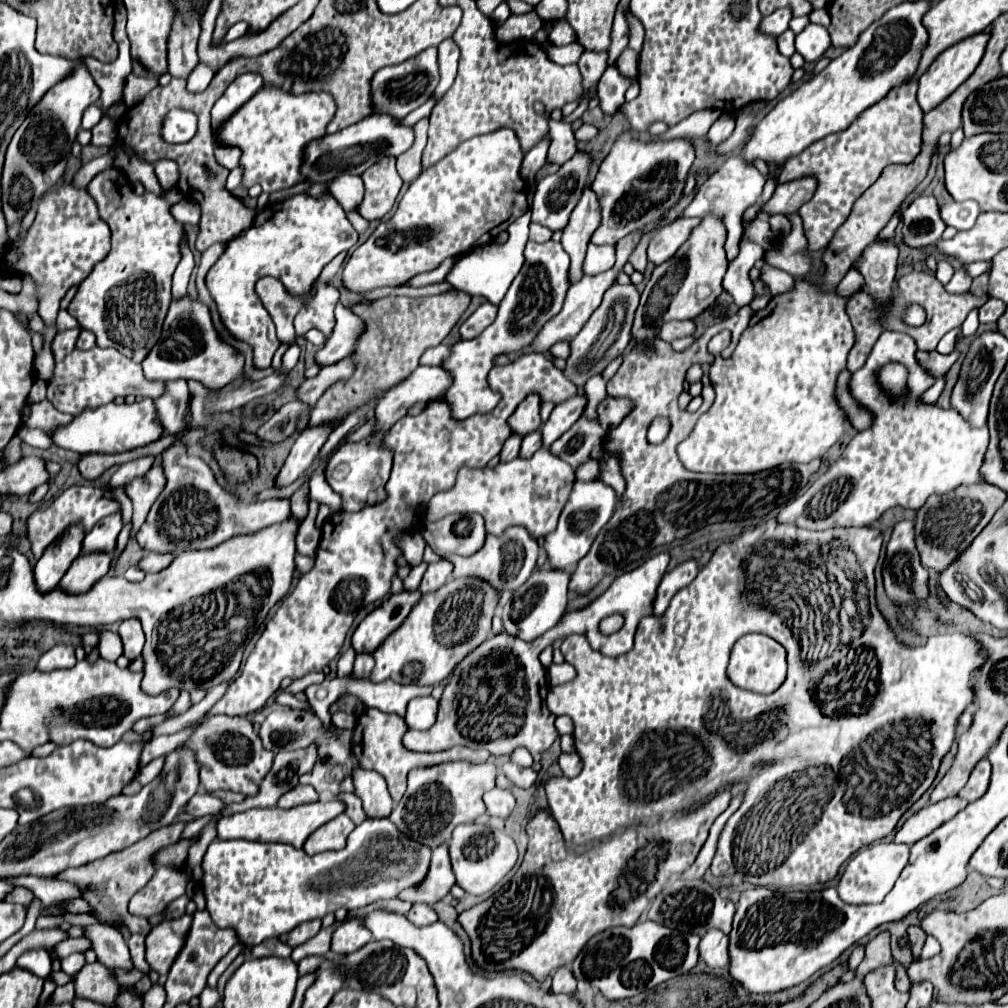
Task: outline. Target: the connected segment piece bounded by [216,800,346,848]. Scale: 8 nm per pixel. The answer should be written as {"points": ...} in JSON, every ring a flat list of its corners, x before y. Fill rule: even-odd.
{"points":[[328,800,328,802,312,802,304,806,296,806,290,810,282,810,278,806,274,808,252,808,246,812,238,812,232,816,224,816,218,820,218,838,222,840,254,840,254,842,284,842,292,844,294,848,302,848,306,838,318,830,322,824,334,820,338,814,346,810,346,804,342,800]]}

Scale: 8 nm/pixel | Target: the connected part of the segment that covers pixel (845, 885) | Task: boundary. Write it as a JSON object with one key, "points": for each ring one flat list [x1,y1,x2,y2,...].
{"points":[[880,842,872,844,864,850,860,850,846,866,836,890,838,896,846,904,868,904,868,902,882,902,884,896,892,890,896,878,900,876,900,870,908,862,908,850,910,846,906,844,896,844,896,842]]}

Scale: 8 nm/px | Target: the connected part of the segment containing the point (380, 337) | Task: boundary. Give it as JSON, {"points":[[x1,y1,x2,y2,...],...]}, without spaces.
{"points":[[452,288,448,292,428,298,400,296,400,310,396,310,394,314,392,310,386,310,388,308,386,302,384,308,382,304,378,306,378,302,360,302,350,306,352,314,364,318,364,332,360,334,358,344,352,352,352,360,356,366,354,374,344,382,338,380,322,394,322,398,310,412,308,426,314,426,316,422,328,422,328,418,346,418,366,400,382,396,386,390,402,382,408,374,412,374,412,370,418,368,418,358,422,356,422,352,430,346,438,346,448,336,452,326,466,312,468,304,470,296,462,290]]}

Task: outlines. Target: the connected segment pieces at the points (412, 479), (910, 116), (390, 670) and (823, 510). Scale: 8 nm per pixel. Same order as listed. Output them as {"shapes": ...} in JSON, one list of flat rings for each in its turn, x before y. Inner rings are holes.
{"shapes":[[[524,354,516,362,508,366,494,366,488,374,488,382,492,390,502,394,500,404,492,414,480,414,466,418,464,422,452,422,448,414,448,404,442,400,430,402,418,416,404,416,396,426,390,430,386,442,394,452,394,466,392,466,392,476,388,480,388,498,382,504,368,506,360,512,354,514,344,514,334,512,328,520,326,526,322,526,322,540,318,544,316,552,316,562,314,568,308,574,302,574,294,592,288,594,282,602,280,608,276,610,274,618,266,624,266,630,260,634,252,654,248,656,242,672,236,676,236,680,228,686,226,694,208,710,208,716,212,714,228,714,228,716,246,716,256,710,260,710,266,700,280,688,280,682,284,678,302,678,308,672,320,672,324,666,328,666,340,652,346,632,350,630,354,616,360,606,366,602,376,602,384,598,390,592,390,578,396,574,396,556,400,556,400,550,396,548,396,536,402,532,414,530,420,524,420,514,428,500,442,490,448,490,456,482,456,474,460,466,470,466,470,468,482,468,486,466,494,456,500,454,504,442,512,434,508,426,508,418,532,390,540,390,542,400,552,400,556,404,564,402,572,394,576,394,576,386,552,364,544,358,544,354]],[[912,80,904,86,898,86,896,90,892,90,886,98,882,98,876,106,870,106,856,122,852,122,852,126,848,126,848,130,844,130,844,134,834,134,828,138,822,138,820,142,814,142,812,146,808,146,808,150,788,158,780,170,780,178,778,182,792,182,804,176,812,176,816,178,816,192,814,196,800,206,798,214,802,216,804,222,804,236,808,240,808,250,816,252,828,246,828,242,832,240,836,228,848,218,854,202,858,196,862,196,884,172,886,166,890,164,910,164,914,162,914,158,920,154,920,146,922,146,922,110,916,102,916,88,918,84]],[[480,578,448,580,442,588,422,596,404,624,392,632,374,652,376,666,370,672,372,682,394,680,398,684,432,686,444,680,474,648,490,634,490,624,500,600,500,592]],[[882,334,878,338,878,342,874,344,866,364,856,370,850,376,848,388,850,388,850,396,864,406,866,410,870,410,872,414,872,424,870,428,858,432,846,446,846,450,842,452,842,456,828,468,828,472,824,472,800,498,792,500,790,504,786,504,780,514,778,514,778,522,786,522,786,524,796,524,800,528,808,528,808,530,826,530,826,528,834,528,834,526,870,526,874,520,878,520,888,508,894,506,902,506,902,508,912,508,918,510,928,496,932,494,948,494,950,490,962,486,962,484,974,484,974,482,982,482,980,476,980,466,984,460,984,452,988,448,988,428,974,428,970,426,956,410,948,408,942,410,938,406,924,406,918,404,916,398,918,394,922,394,924,390,928,390,934,384,934,376,930,376,916,360,916,342,906,336,906,334],[888,362,900,362,908,368,908,392,910,392,910,400,902,406,892,404,884,392,880,390,878,382,876,382,876,370]]]}

